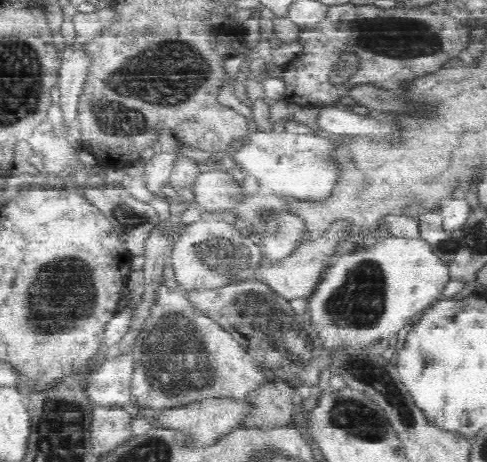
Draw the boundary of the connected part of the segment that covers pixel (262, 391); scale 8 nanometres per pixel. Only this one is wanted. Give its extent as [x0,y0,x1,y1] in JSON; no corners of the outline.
[243,379,297,428]

